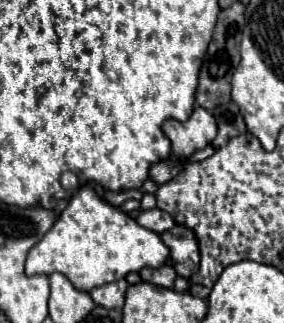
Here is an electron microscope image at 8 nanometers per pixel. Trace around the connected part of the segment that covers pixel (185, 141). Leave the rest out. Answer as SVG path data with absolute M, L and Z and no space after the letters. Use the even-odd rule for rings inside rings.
M197 105L185 123L167 119L163 123L163 131L171 141L173 155L179 159L187 159L193 151L211 145L217 135L217 123L209 111Z

